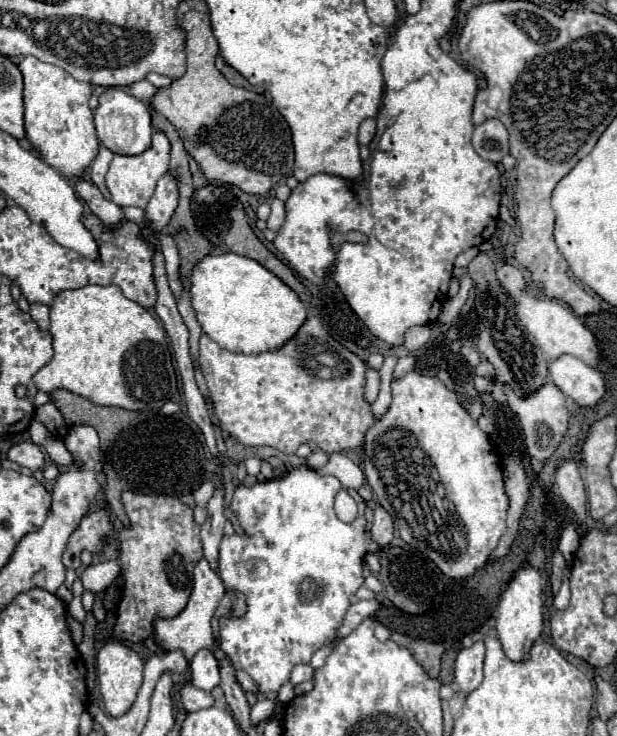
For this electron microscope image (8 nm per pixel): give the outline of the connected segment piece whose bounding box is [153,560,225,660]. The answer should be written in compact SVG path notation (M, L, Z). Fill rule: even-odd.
M199 560L195 566L195 580L193 580L193 592L191 598L185 606L185 610L175 616L175 618L157 618L153 622L153 638L157 642L157 646L163 652L171 652L171 650L181 650L185 654L187 660L191 660L195 656L197 650L201 648L213 648L213 628L211 628L211 618L215 614L215 608L219 604L219 600L223 598L225 586L221 582L221 578L211 572L207 560Z

